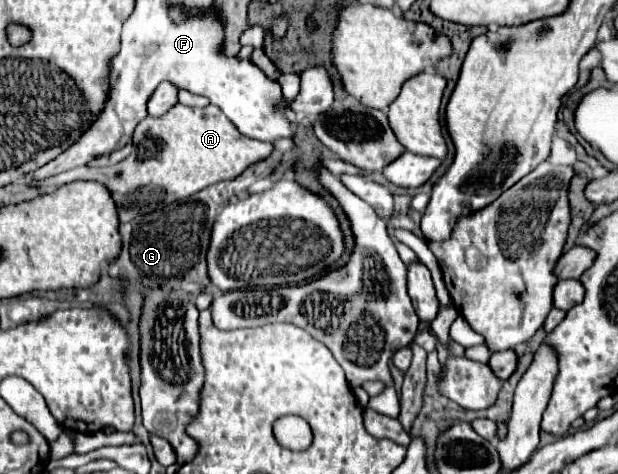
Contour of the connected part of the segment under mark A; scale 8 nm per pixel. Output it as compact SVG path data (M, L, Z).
M179 91L179 103L183 103L183 105L175 105L163 117L147 115L137 125L137 129L133 133L133 143L135 143L133 153L125 161L121 161L113 167L89 167L91 171L85 175L85 179L103 181L107 185L107 189L111 191L111 195L119 207L121 223L131 221L135 217L143 217L157 209L163 209L165 205L169 205L173 201L187 199L193 193L199 193L201 189L213 185L213 183L231 181L231 179L239 177L249 165L269 157L273 151L273 143L243 137L235 129L235 125L231 125L231 121L227 121L227 117L223 117L221 109L207 107L209 101L205 97L199 97L199 95L193 95L187 91Z

